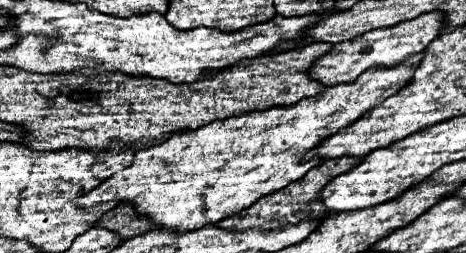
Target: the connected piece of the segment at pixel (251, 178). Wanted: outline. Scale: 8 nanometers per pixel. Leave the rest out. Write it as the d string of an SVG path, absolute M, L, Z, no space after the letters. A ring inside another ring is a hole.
M415 53L393 67L367 69L357 81L327 87L323 93L309 97L309 99L301 99L295 105L271 107L265 111L249 111L243 115L227 117L223 121L213 121L213 123L209 123L201 129L195 129L195 131L175 133L173 137L169 137L161 145L137 151L135 161L129 167L125 167L117 175L109 177L105 183L101 183L97 187L97 191L91 191L89 195L83 195L81 199L77 199L77 203L81 203L83 207L91 207L91 205L97 205L103 201L123 199L127 203L133 203L137 213L143 213L147 219L151 219L159 227L177 229L179 233L201 229L209 223L219 223L221 219L237 215L239 211L247 209L257 199L261 199L269 193L275 193L275 191L287 187L289 183L301 179L309 169L319 165L321 163L319 157L305 161L305 153L319 147L333 133L337 133L343 127L357 121L357 117L361 117L365 111L369 111L371 107L385 101L387 95L401 91L411 81L421 59L423 59L423 53Z

